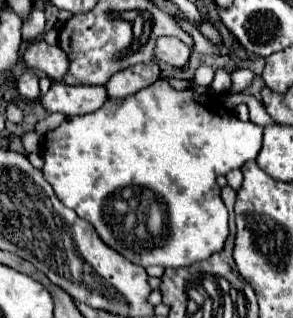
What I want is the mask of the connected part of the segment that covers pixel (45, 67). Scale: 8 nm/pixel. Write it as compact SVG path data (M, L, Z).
M44 40L32 42L28 50L24 52L24 62L34 68L44 72L52 80L62 80L68 70L68 58L58 46L50 46Z

